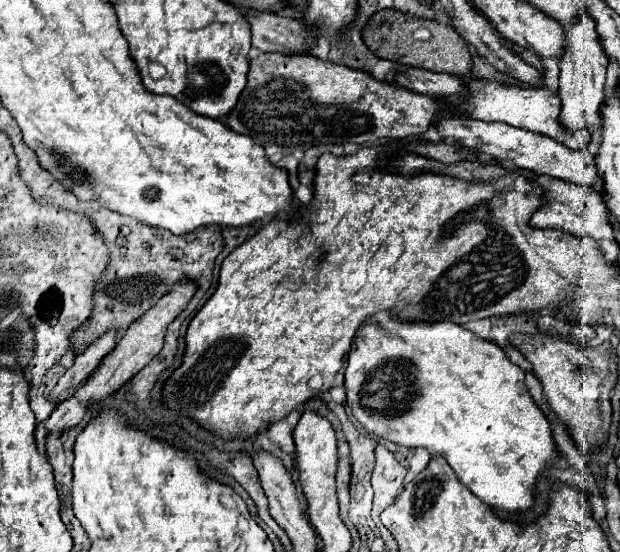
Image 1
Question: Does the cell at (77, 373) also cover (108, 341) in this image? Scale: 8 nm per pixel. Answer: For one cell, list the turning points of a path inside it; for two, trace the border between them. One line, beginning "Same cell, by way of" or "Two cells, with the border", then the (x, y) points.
Same cell, by way of (89, 358)

